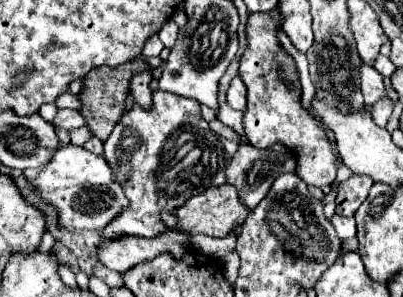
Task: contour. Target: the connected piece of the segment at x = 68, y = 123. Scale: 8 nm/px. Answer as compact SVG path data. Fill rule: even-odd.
M59 109L51 123L53 123L53 127L61 127L61 129L67 129L67 131L73 131L77 127L83 127L85 119L77 109Z

